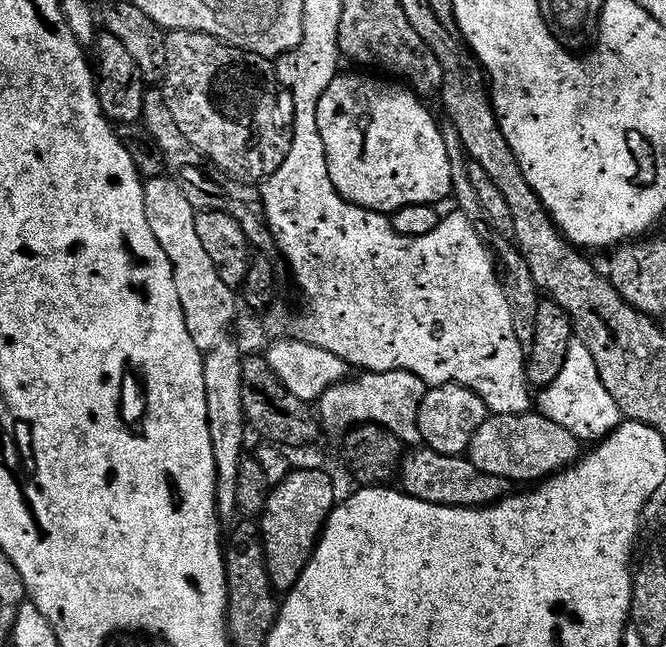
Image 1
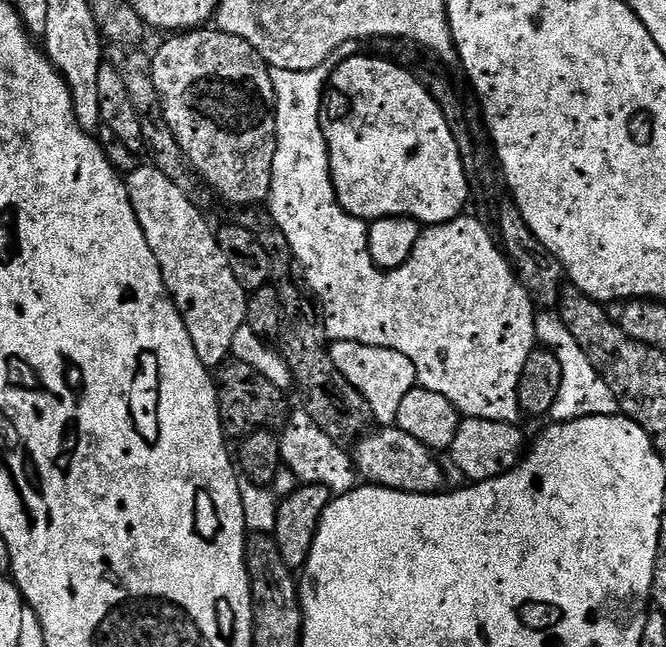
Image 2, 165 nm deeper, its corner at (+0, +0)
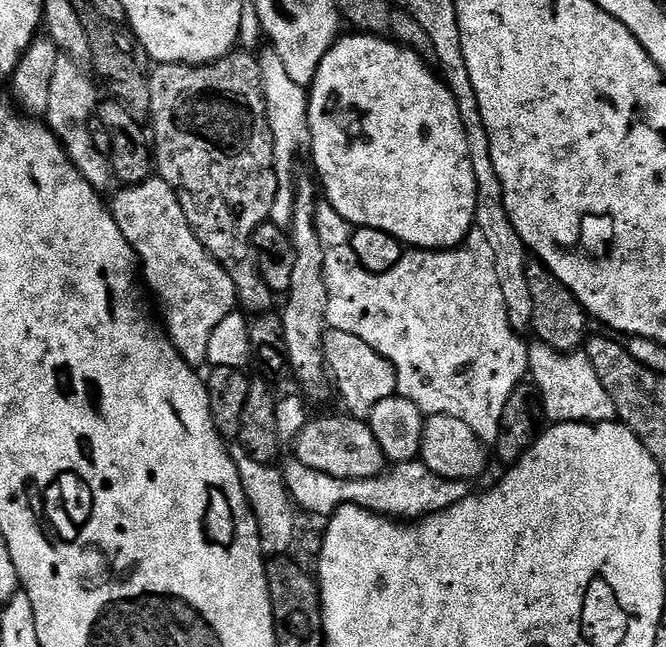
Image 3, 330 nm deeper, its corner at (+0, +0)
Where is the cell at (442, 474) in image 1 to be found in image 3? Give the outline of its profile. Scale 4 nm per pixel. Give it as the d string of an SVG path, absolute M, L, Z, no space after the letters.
M351 415L324 416L321 420L309 419L308 424L294 440L295 459L323 474L340 479L374 478L385 471L386 453L372 428L360 418Z

